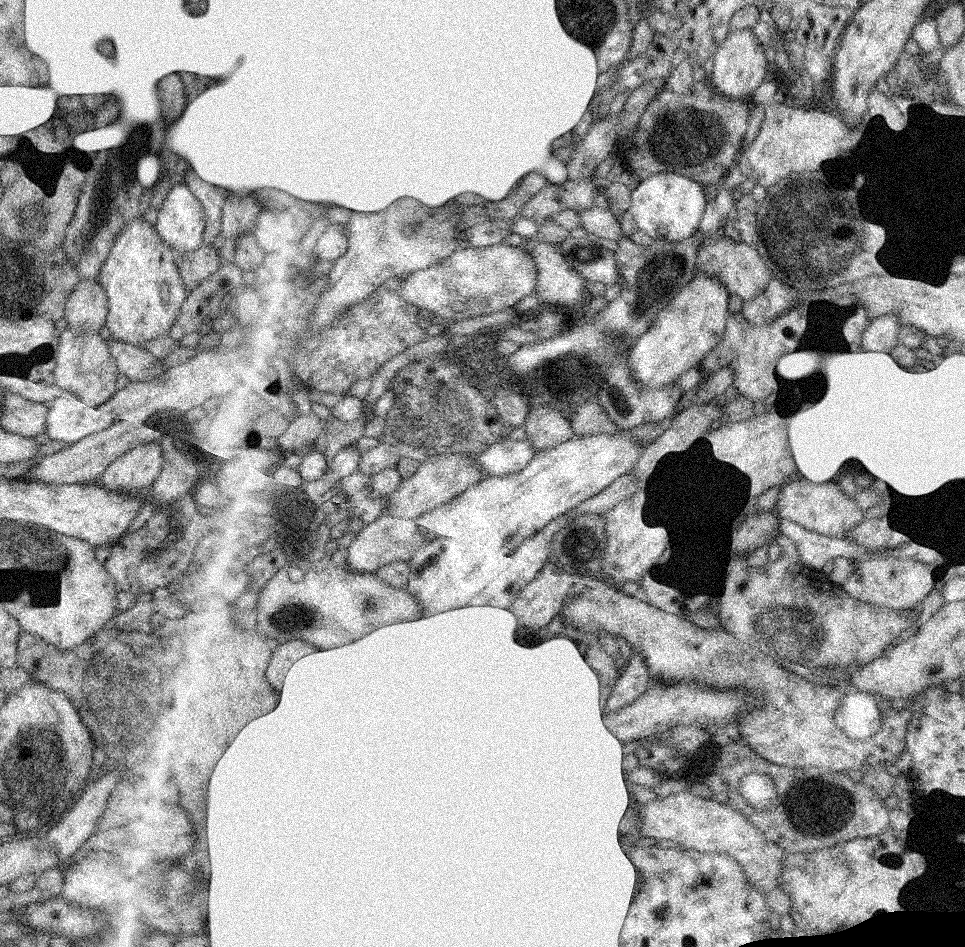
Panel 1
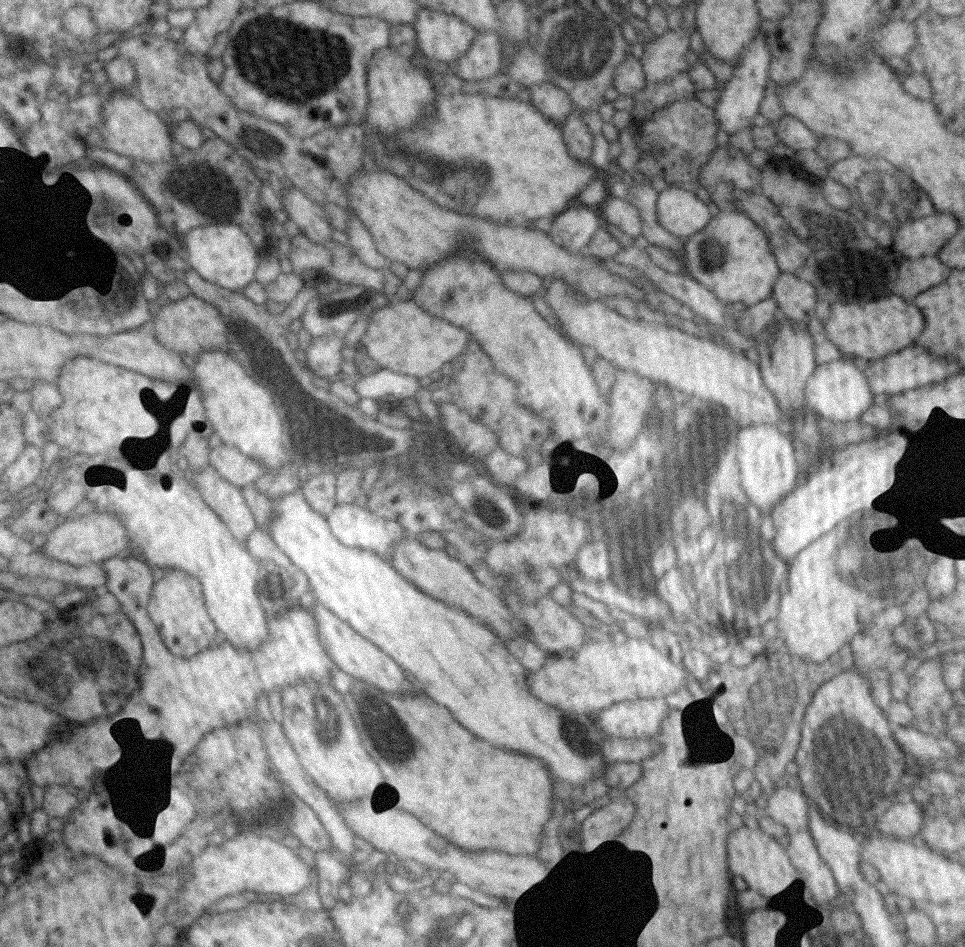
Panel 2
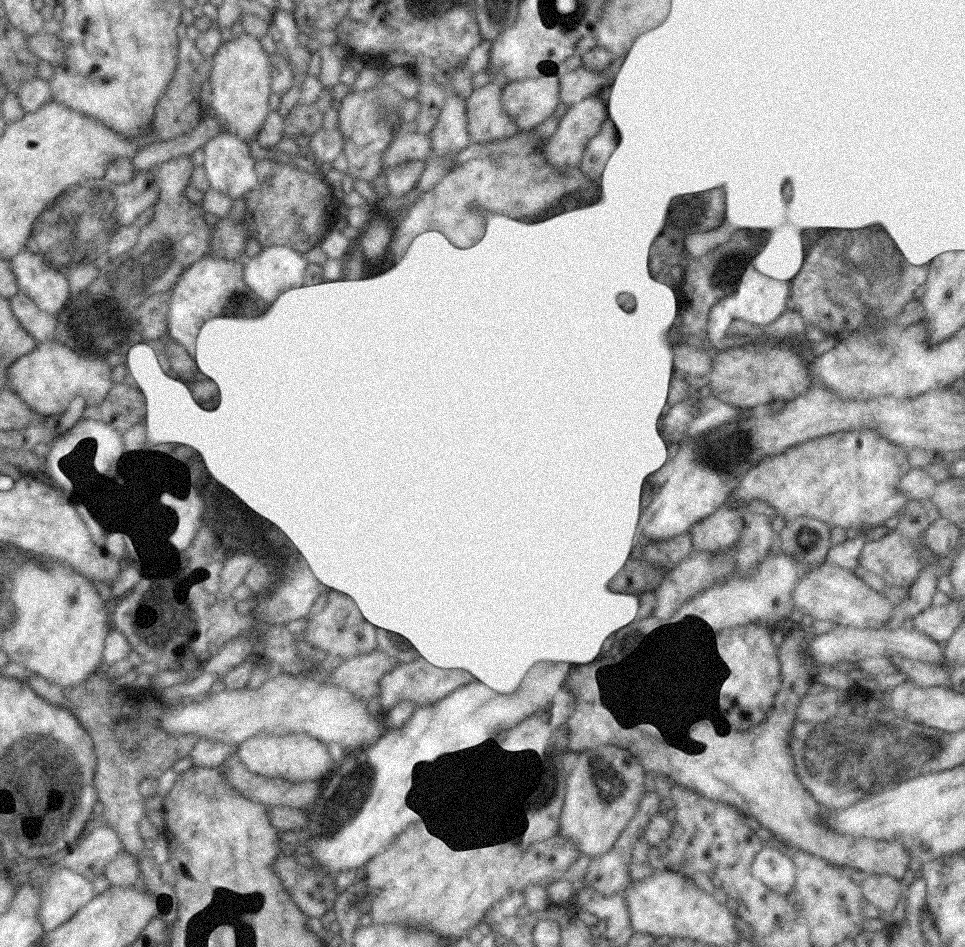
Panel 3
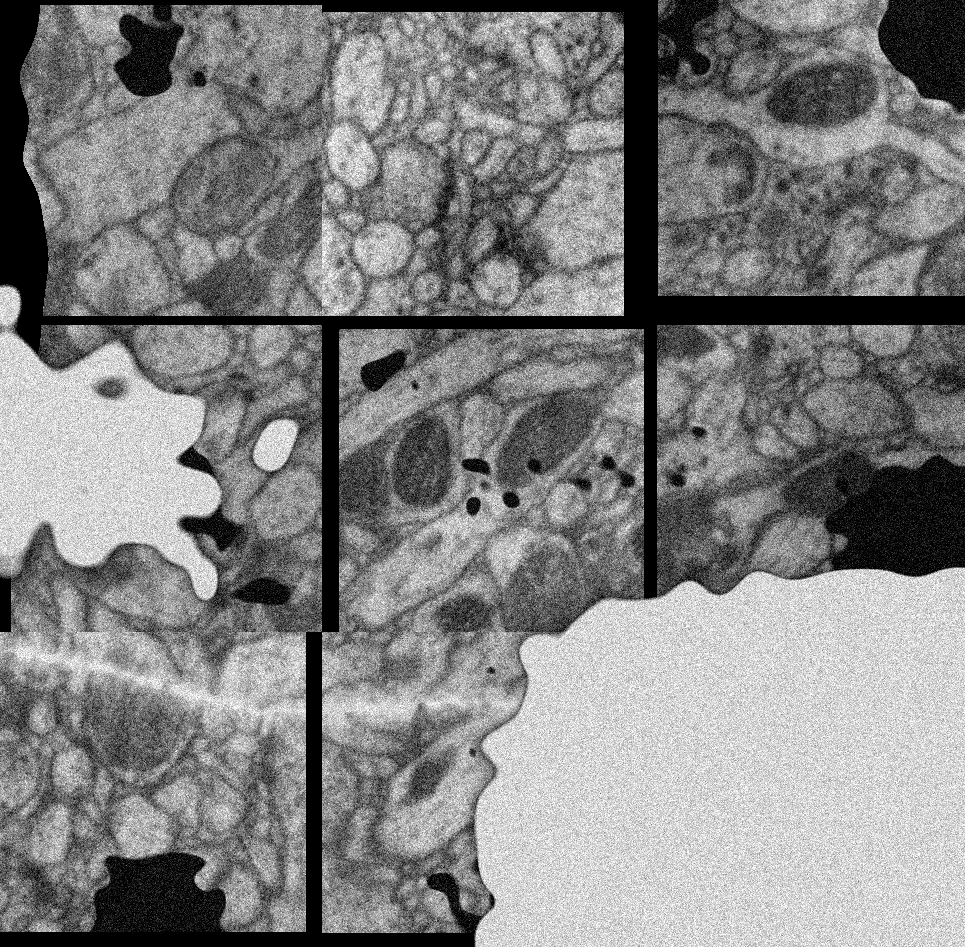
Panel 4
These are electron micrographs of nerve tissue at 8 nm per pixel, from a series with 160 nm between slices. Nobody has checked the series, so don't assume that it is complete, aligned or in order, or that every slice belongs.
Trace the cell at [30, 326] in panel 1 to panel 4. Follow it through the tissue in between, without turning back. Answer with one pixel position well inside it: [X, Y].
[186, 341]

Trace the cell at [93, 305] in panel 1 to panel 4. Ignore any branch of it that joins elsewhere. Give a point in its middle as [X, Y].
[270, 343]

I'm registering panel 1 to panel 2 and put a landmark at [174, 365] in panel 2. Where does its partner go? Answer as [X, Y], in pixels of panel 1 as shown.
[738, 313]

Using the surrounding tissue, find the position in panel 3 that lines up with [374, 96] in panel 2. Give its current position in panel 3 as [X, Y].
[585, 164]

